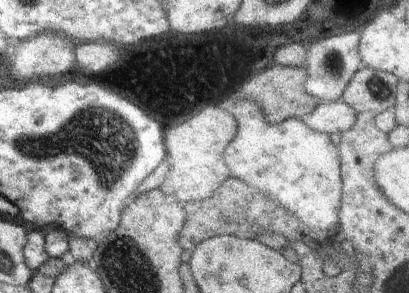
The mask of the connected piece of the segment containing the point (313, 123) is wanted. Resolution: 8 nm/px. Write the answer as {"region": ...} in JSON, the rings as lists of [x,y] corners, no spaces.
{"region":[[[343,100],[318,105],[304,121],[312,130],[326,134],[338,134],[350,130],[356,122],[356,108]]]}

